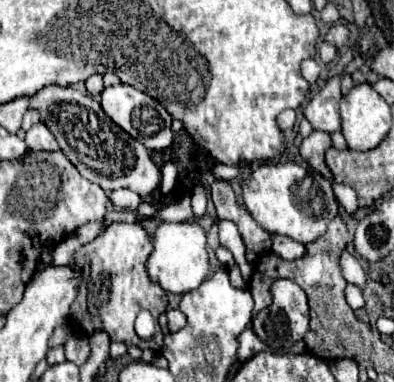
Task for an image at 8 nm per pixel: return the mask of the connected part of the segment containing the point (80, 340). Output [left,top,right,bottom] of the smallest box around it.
[64,336,90,366]

